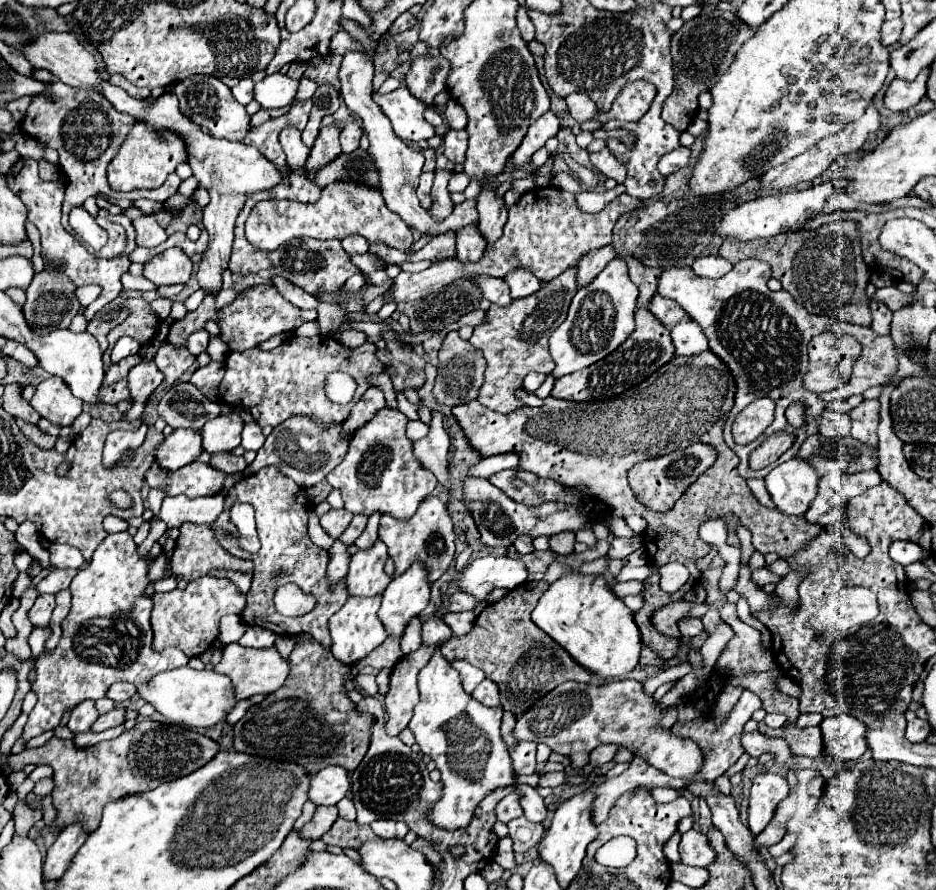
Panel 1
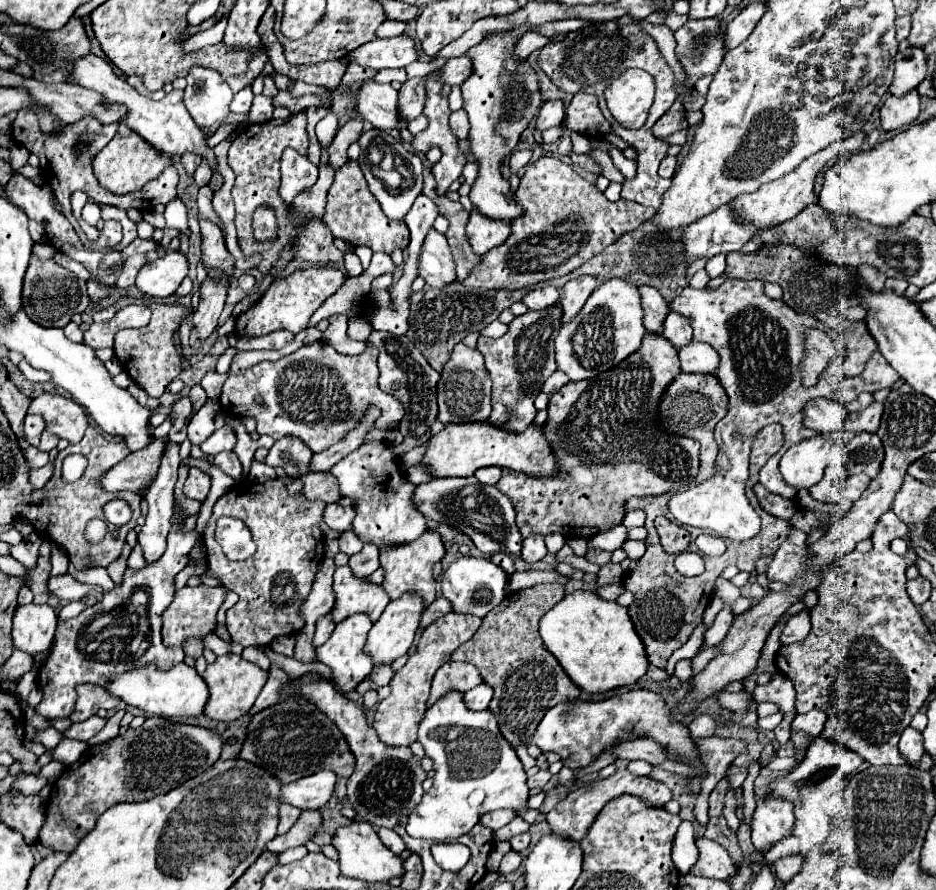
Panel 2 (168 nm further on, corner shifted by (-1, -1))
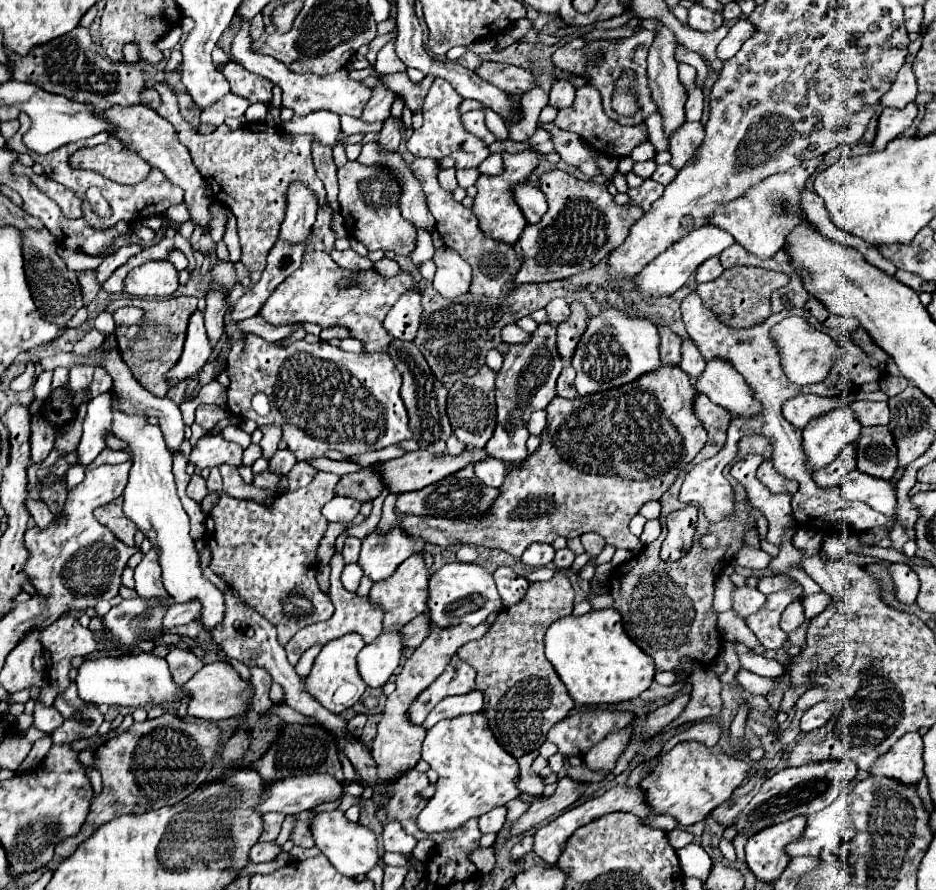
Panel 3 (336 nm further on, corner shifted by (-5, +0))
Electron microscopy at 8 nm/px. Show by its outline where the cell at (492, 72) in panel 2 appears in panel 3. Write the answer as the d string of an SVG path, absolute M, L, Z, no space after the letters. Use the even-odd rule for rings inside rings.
M518 185L516 187L516 201L518 201L520 209L524 211L530 225L538 223L548 209L544 193L536 187L530 187L530 185Z

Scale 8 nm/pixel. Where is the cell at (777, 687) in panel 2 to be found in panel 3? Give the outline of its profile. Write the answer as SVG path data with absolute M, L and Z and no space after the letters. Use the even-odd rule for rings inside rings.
M738 669L736 671L736 681L750 693L756 693L756 695L770 695L778 685L780 681L772 681L772 679L766 679L766 677L758 677L746 669Z

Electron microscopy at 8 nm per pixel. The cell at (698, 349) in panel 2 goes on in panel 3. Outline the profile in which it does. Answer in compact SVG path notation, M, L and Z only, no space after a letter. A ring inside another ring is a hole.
M724 361L708 363L696 387L712 403L728 409L732 415L754 417L762 413L762 403L754 397L754 391L748 389L744 377L740 377L732 365L724 365Z

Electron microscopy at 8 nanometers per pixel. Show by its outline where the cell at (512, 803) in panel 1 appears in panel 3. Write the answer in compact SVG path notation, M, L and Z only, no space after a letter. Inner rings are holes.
M496 807L488 813L484 813L484 817L480 817L480 831L482 833L496 833L502 829L506 821L506 809L504 807Z

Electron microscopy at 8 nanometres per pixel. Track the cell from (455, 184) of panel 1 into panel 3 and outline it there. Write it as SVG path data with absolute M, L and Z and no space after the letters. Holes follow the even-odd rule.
M440 167L438 169L438 181L440 181L440 185L442 185L444 189L448 189L448 191L454 191L454 189L458 187L456 177L454 177L454 169L452 169L452 167L449 169Z

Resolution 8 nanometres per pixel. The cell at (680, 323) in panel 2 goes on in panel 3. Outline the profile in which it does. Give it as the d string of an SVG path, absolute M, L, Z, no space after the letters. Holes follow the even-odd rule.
M692 339L682 341L682 349L684 349L684 357L682 357L680 369L684 369L684 373L688 373L692 381L696 381L704 373L706 361L700 357L700 351L696 349L696 345L694 345Z

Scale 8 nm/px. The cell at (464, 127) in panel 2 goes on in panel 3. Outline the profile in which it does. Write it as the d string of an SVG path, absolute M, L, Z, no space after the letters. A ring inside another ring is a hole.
M482 109L464 113L464 115L462 115L462 121L464 121L464 127L466 127L472 135L480 137L484 143L492 145L492 143L496 141L496 137L488 131L488 127L486 127L486 123L484 123L484 111L482 111Z

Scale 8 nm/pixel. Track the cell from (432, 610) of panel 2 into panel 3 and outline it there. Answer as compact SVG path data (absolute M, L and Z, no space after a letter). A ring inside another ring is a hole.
M420 615L416 617L412 623L404 625L402 629L402 645L404 649L416 649L430 633L430 625L428 625L428 617Z

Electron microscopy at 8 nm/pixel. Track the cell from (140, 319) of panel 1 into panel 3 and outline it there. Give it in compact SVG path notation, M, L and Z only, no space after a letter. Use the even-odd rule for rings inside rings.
M128 297L120 301L120 307L124 305L136 305L144 311L144 321L154 321L158 331L152 331L150 337L142 333L142 343L138 343L138 351L134 353L134 349L130 347L130 341L138 335L140 325L122 325L120 329L116 329L116 341L118 341L118 349L124 357L124 363L130 367L130 371L134 373L134 377L140 381L140 385L144 385L152 395L156 397L166 397L168 393L168 383L164 381L164 373L168 373L168 369L172 369L172 365L180 359L182 347L184 347L184 331L188 327L188 319L190 315L196 311L198 299L196 297L174 297L168 301L144 301L144 299L136 299L136 297Z

